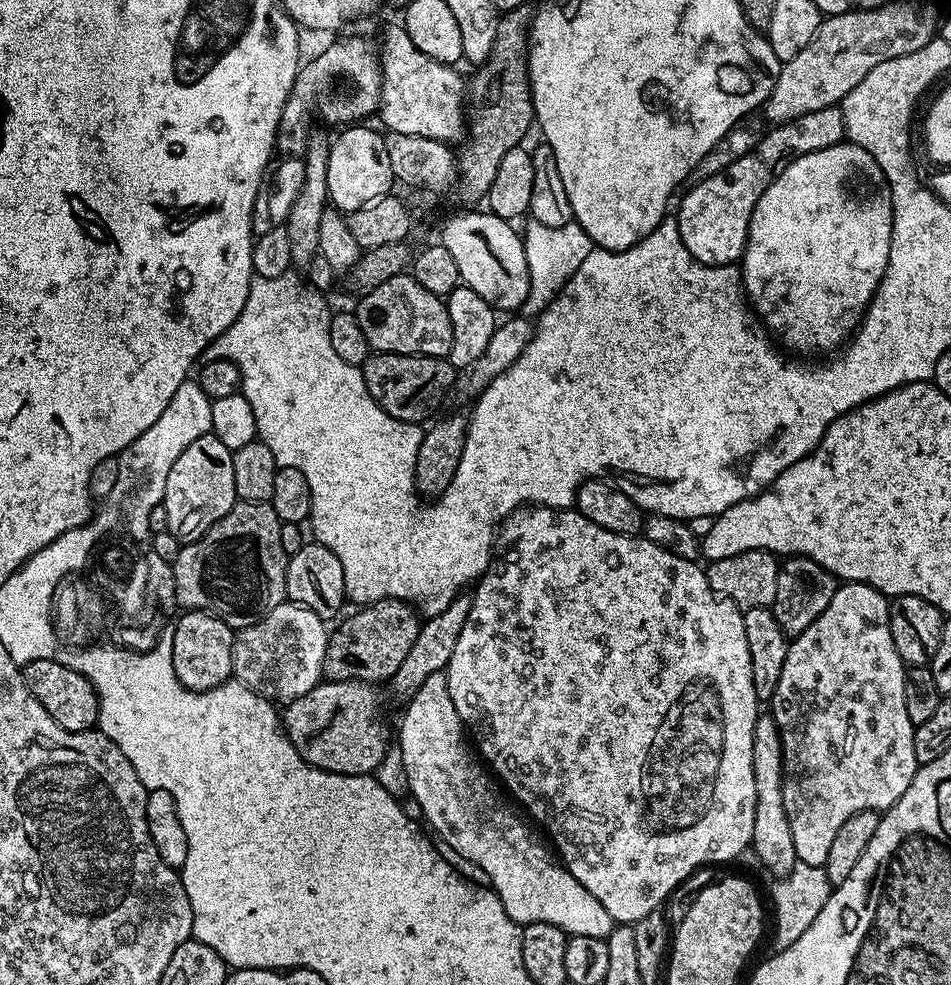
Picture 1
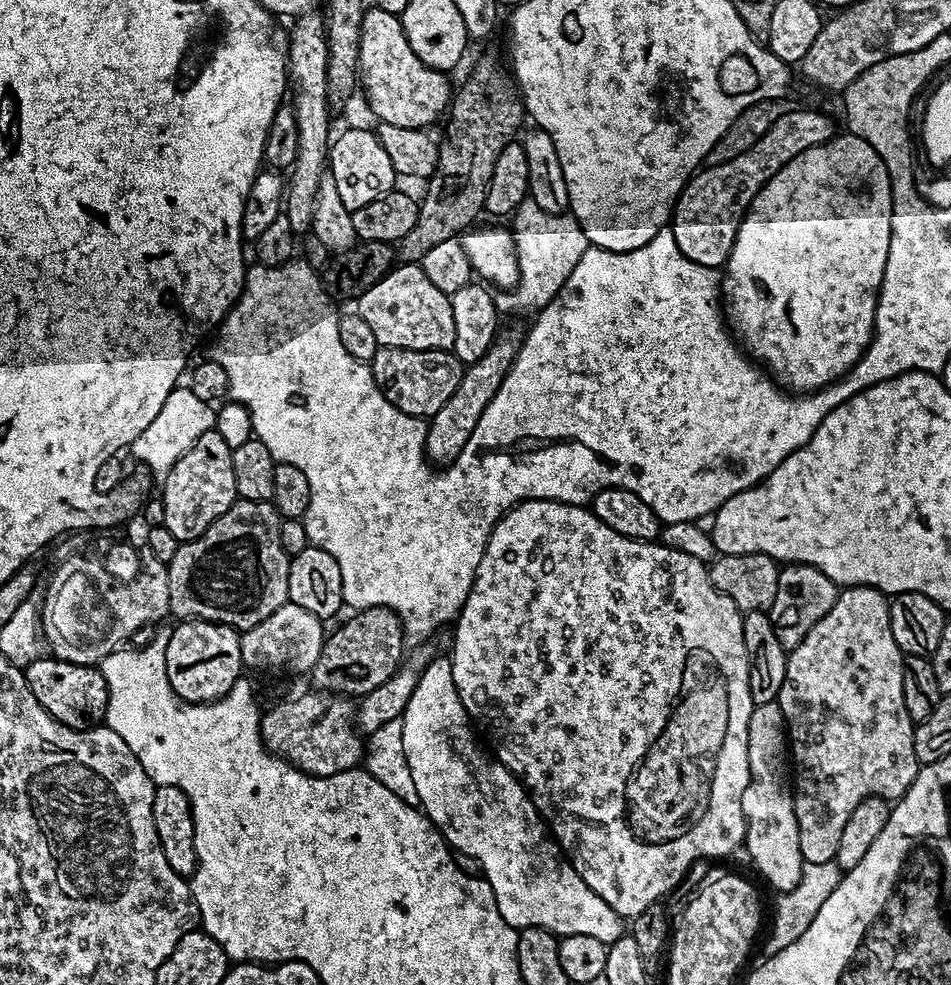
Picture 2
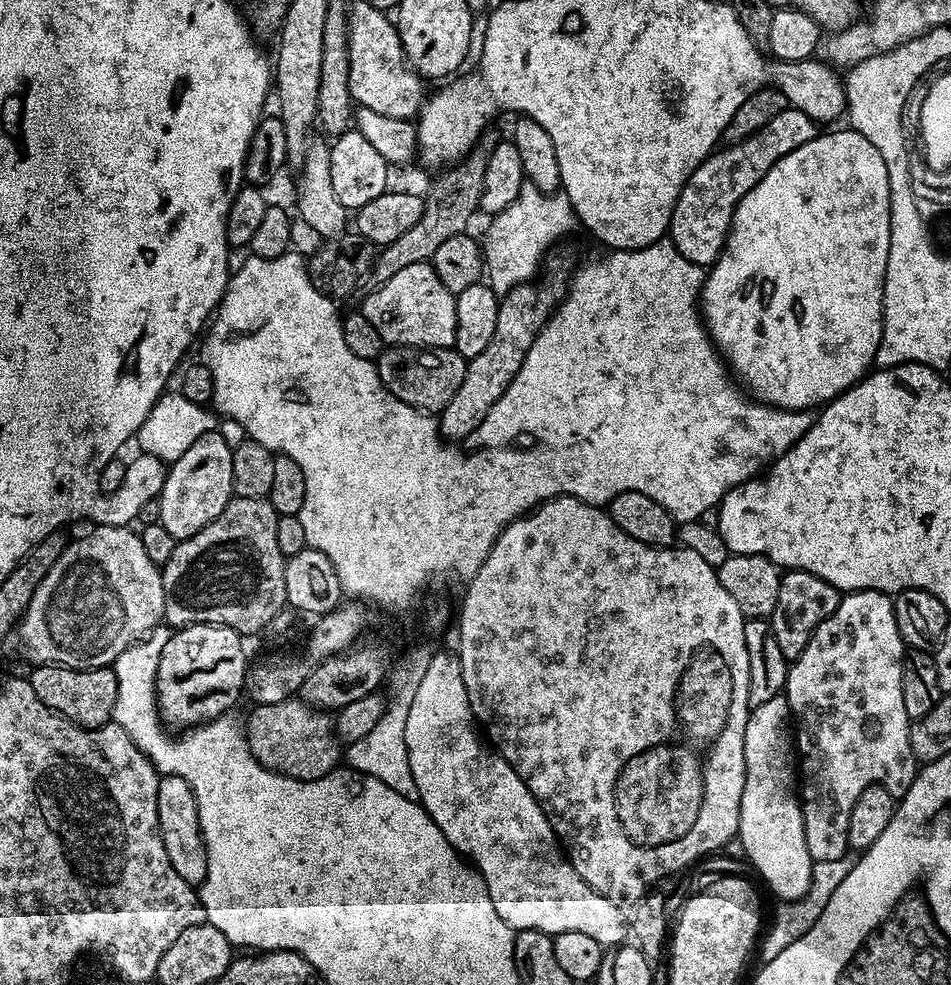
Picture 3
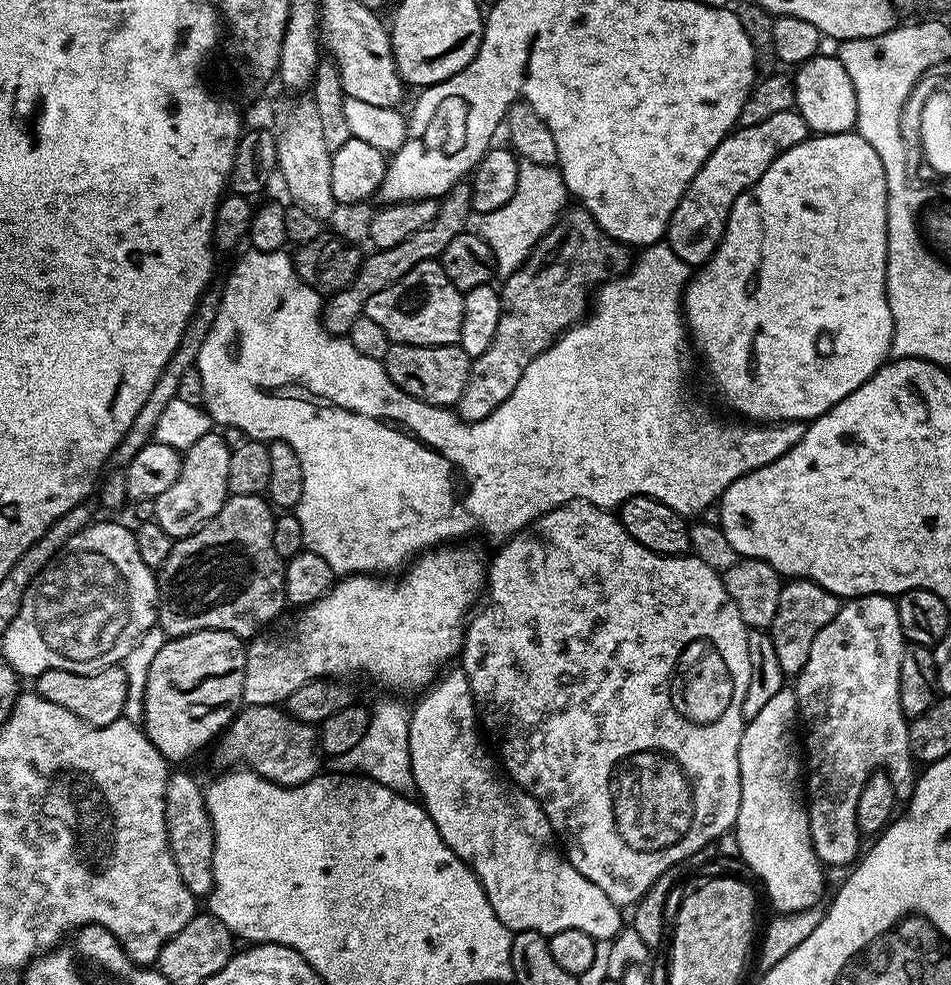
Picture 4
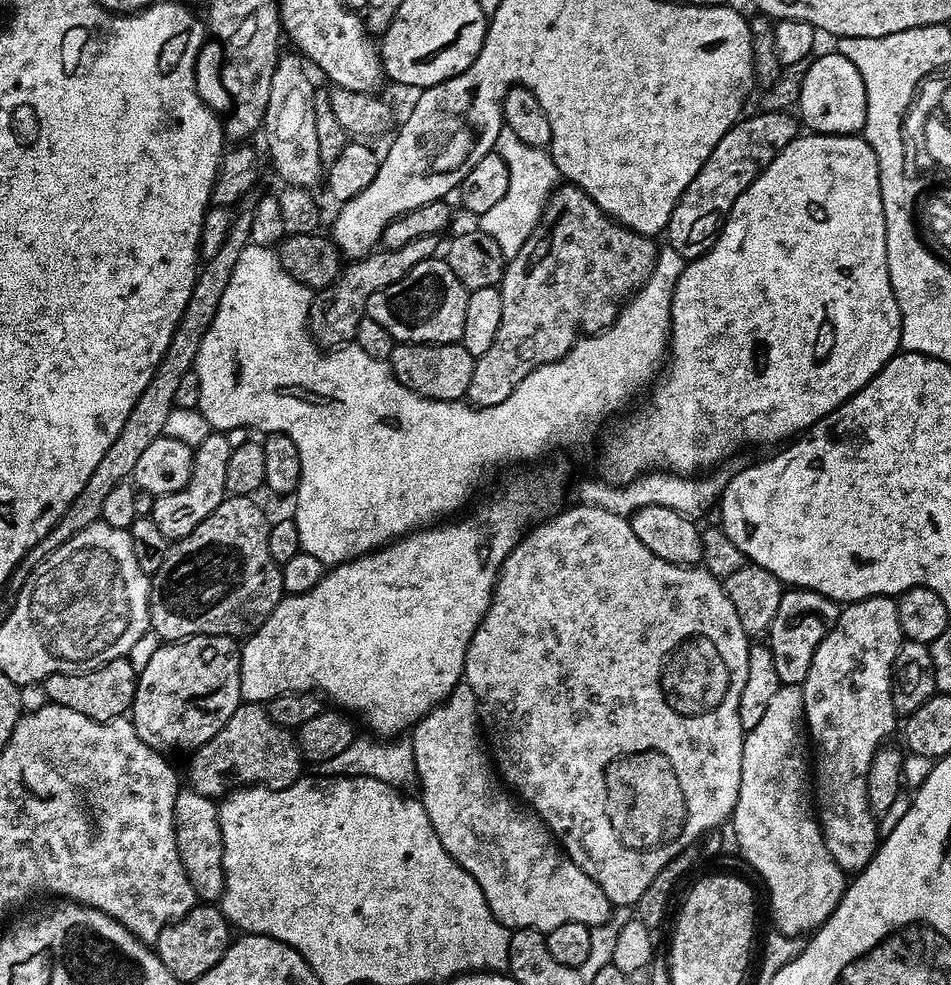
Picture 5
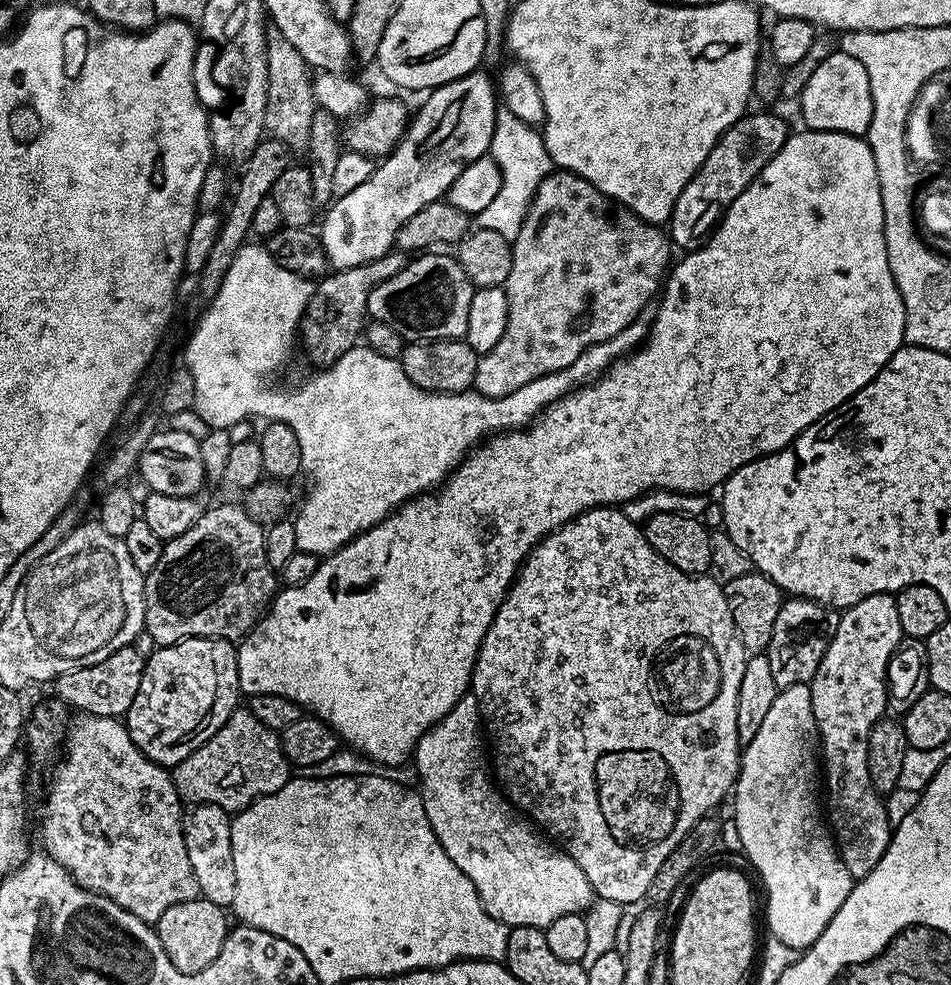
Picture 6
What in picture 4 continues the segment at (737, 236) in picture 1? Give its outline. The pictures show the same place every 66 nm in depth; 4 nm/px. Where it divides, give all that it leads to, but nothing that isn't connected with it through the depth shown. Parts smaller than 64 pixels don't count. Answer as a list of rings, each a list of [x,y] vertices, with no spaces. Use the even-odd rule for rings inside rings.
[[[800,110],[773,114],[771,118],[762,118],[754,126],[737,127],[725,136],[724,141],[714,149],[710,158],[698,170],[696,177],[690,182],[686,194],[678,202],[674,214],[668,223],[666,243],[690,266],[699,266],[712,259],[720,239],[730,218],[730,210],[734,202],[790,146],[798,146],[798,142],[808,139],[810,129],[805,113]]]

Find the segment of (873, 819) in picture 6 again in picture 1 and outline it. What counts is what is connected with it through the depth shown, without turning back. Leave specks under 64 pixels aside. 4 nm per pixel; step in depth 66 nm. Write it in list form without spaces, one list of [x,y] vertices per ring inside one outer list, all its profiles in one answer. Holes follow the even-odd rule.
[[[844,582],[839,585],[830,598],[830,606],[802,630],[802,634],[789,643],[786,662],[782,662],[782,678],[778,678],[778,690],[774,690],[770,701],[770,714],[774,722],[780,727],[780,741],[784,752],[784,781],[782,782],[782,806],[786,808],[786,822],[790,824],[790,838],[794,838],[796,859],[810,866],[823,867],[826,854],[830,854],[830,842],[834,842],[834,834],[842,830],[842,822],[846,818],[854,818],[859,812],[880,812],[892,807],[910,786],[916,769],[916,755],[914,754],[915,727],[910,722],[910,714],[906,714],[906,686],[904,678],[906,665],[904,660],[894,650],[894,637],[890,634],[890,614],[888,613],[889,597],[884,596],[876,588],[868,584],[854,584]]]

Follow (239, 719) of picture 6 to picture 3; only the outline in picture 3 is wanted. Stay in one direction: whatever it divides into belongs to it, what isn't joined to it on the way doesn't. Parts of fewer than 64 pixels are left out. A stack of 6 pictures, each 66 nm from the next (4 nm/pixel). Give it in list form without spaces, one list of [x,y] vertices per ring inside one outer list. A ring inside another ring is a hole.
[[[299,698],[256,704],[253,709],[246,719],[246,735],[248,748],[259,764],[296,780],[317,780],[336,771],[342,760],[342,741],[327,711],[312,708]]]

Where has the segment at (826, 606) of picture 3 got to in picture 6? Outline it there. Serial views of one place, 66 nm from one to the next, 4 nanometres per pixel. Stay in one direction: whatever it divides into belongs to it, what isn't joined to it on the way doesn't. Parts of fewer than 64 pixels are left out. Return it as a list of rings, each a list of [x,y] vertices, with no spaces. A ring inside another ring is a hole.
[[[788,598],[781,603],[778,619],[774,621],[774,634],[766,649],[777,689],[812,683],[818,662],[822,662],[822,654],[826,654],[826,646],[830,646],[830,638],[839,621],[837,609],[828,608],[816,600]]]

